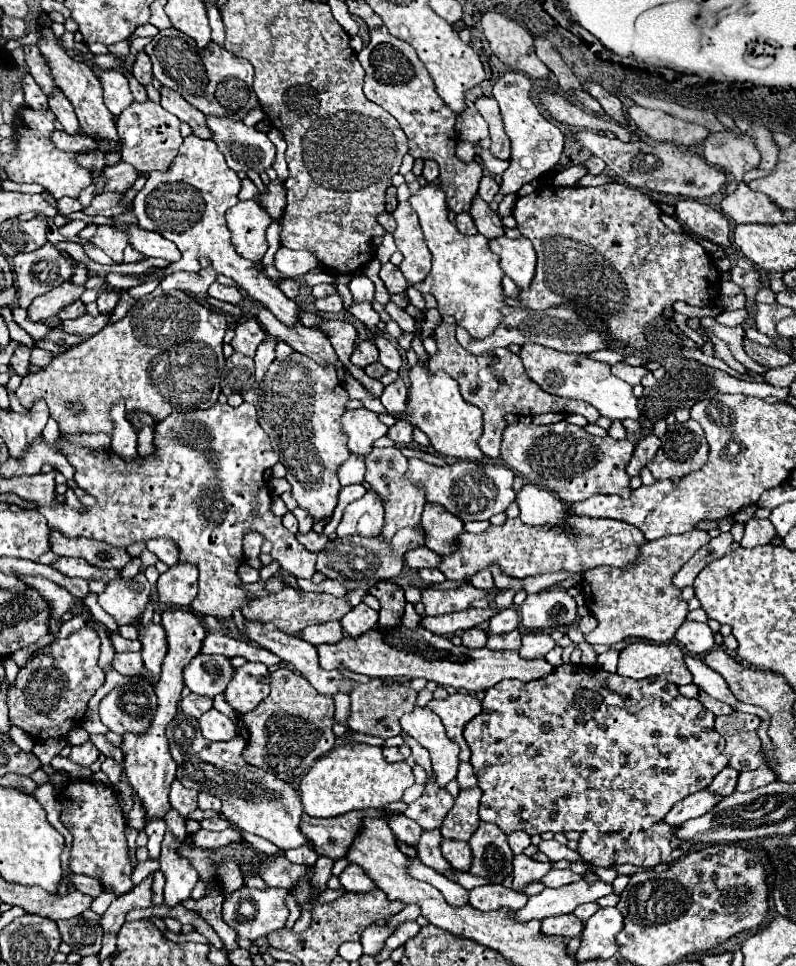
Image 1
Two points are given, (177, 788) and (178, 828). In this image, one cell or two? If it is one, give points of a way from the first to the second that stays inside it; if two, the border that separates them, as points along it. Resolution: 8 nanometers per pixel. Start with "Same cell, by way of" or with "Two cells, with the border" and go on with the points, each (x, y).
Two cells, with the border (171, 809), (177, 810), (178, 814), (180, 814), (182, 818), (186, 819)

